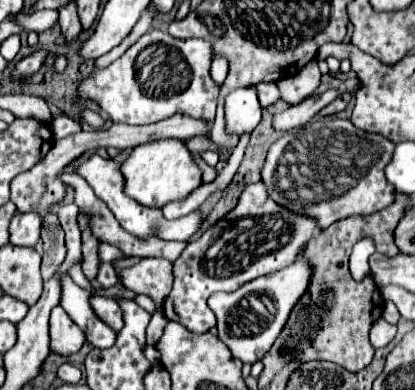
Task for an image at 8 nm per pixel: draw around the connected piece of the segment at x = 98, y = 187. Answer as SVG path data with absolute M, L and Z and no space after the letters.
M93 155L91 159L87 159L85 163L79 165L77 173L93 187L95 195L111 209L111 213L115 215L115 219L119 221L119 225L131 233L133 237L137 239L149 239L149 237L157 237L157 239L163 239L163 241L187 241L199 227L201 227L201 221L203 217L199 215L199 211L193 211L181 219L175 219L175 221L167 221L161 213L161 209L149 209L149 207L143 207L139 203L135 203L131 197L127 197L123 193L123 175L119 171L119 163L115 163L113 159L103 159L101 155Z

